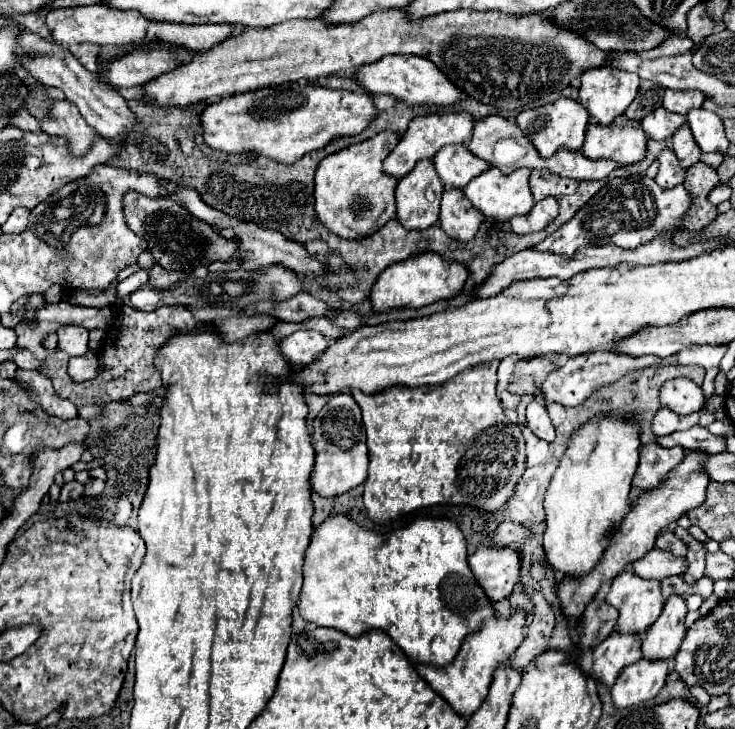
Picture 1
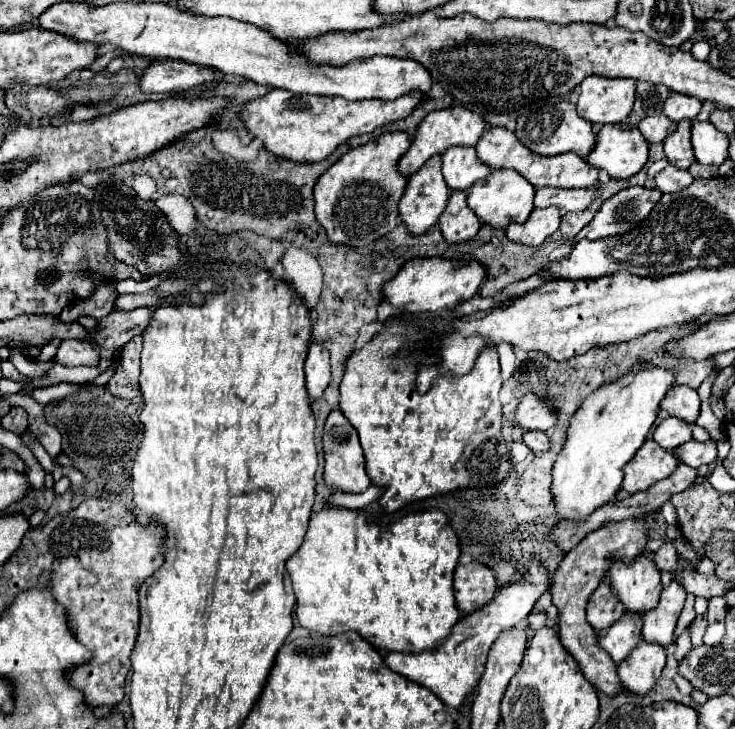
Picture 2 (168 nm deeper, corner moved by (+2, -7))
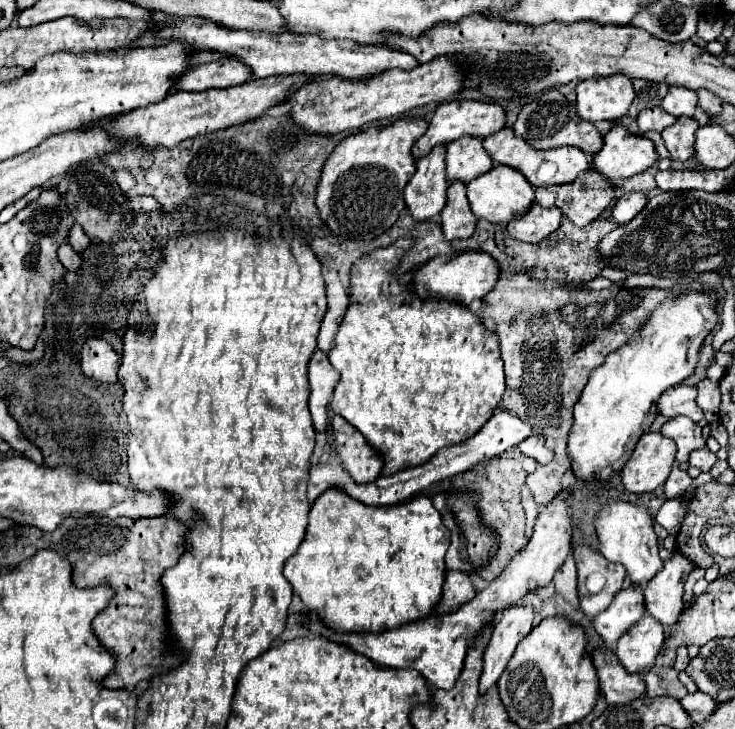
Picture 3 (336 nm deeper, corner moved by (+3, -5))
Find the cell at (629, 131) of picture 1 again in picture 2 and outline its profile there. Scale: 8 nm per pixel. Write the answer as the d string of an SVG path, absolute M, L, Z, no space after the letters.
M623 123L603 125L587 163L605 169L613 179L629 179L647 163L647 151L649 145L637 127Z

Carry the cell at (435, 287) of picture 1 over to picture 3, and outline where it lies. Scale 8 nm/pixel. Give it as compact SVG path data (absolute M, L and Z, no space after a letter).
M466 251L460 255L448 255L448 257L434 257L428 263L424 263L414 279L412 287L420 297L448 297L456 299L464 305L470 305L474 299L482 299L486 293L490 293L500 277L498 263L482 251Z

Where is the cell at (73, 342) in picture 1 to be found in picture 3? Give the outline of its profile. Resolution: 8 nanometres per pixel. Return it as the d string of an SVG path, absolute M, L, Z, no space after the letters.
M92 337L84 343L80 353L80 365L86 377L102 383L116 383L116 371L120 365L120 355L102 337Z

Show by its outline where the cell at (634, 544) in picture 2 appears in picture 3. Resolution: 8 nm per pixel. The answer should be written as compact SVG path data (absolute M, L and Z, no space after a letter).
M592 651L592 657L600 679L600 689L610 705L626 705L646 693L642 675L626 673L614 653Z

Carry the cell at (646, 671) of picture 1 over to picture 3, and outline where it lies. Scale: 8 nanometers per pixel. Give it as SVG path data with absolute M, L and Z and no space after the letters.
M650 615L642 621L634 623L622 639L618 639L616 655L626 671L642 673L642 669L650 669L662 651L664 645L664 627L662 623L654 623Z

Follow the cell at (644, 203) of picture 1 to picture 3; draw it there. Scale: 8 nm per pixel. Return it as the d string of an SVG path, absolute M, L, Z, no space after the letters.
M624 193L622 199L618 199L612 217L616 219L616 223L628 223L642 211L646 201L648 199L644 193Z

